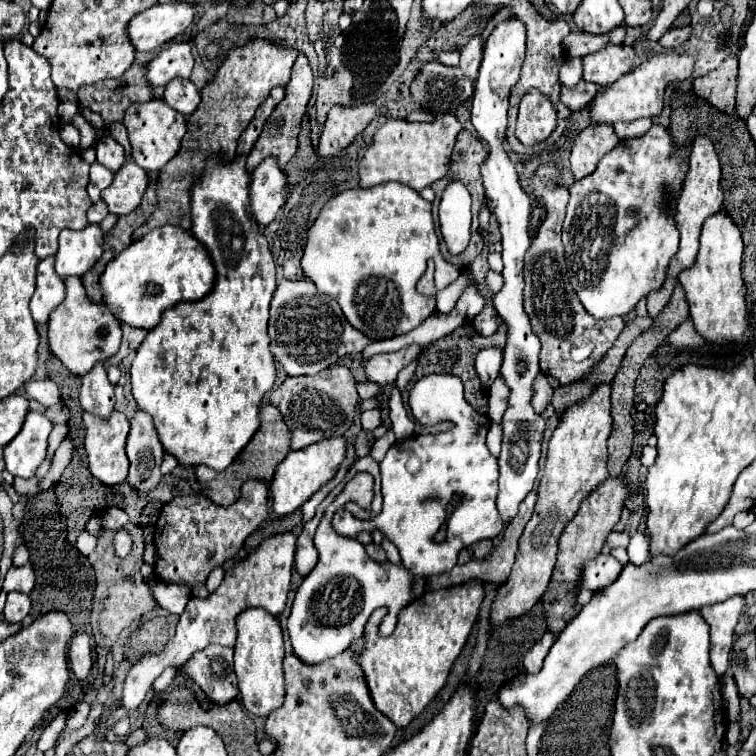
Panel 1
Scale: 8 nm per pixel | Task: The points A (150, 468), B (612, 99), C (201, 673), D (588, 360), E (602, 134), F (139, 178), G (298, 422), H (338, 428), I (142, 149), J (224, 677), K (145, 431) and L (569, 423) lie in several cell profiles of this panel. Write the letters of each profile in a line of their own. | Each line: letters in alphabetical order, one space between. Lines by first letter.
A K
B
C J
D
E
F
G H
I
L

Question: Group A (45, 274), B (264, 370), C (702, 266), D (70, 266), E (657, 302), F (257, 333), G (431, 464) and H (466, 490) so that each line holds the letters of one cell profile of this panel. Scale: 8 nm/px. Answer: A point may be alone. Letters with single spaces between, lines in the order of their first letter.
A
B F
C
D
E
G H

